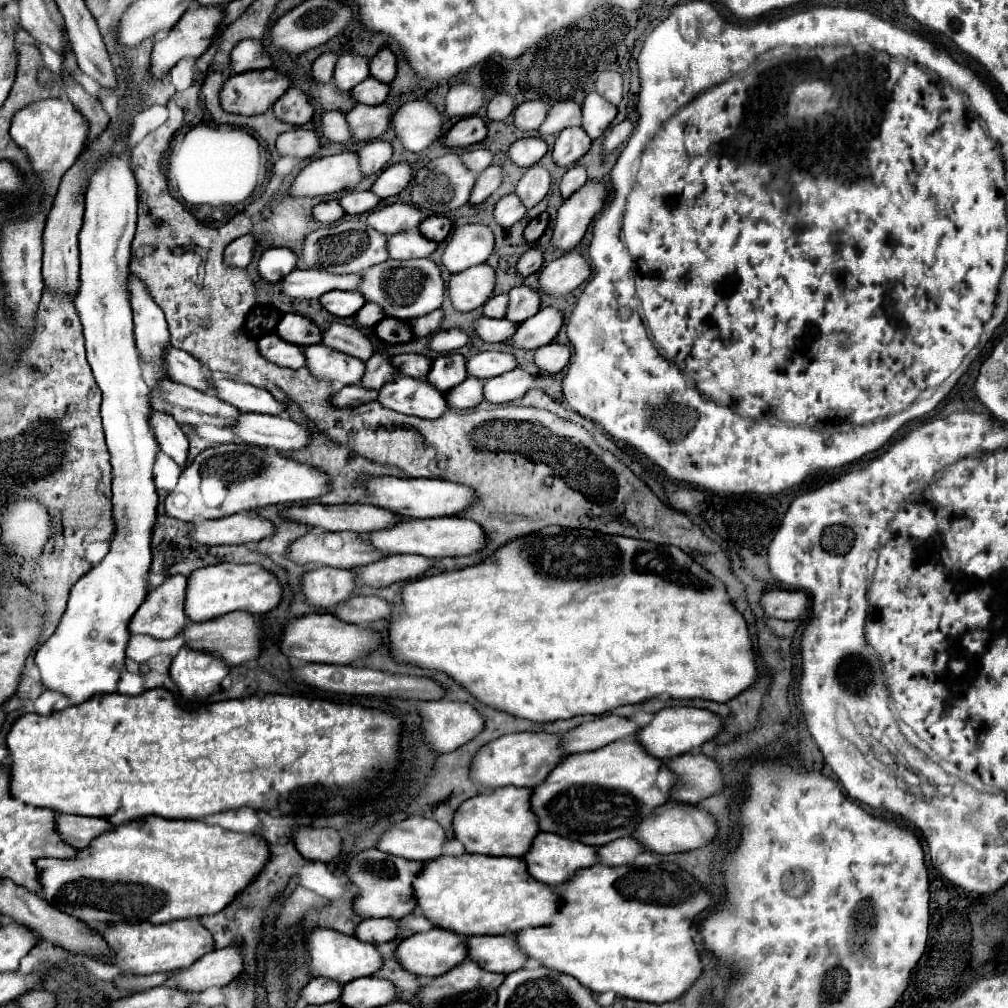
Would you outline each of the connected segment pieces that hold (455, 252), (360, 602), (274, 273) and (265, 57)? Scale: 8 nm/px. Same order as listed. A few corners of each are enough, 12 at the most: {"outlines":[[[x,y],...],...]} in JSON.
{"outlines":[[[478,223],[454,229],[442,263],[450,273],[486,263],[492,229]],[[350,597],[336,607],[342,621],[374,623],[392,615],[382,597]],[[284,247],[260,255],[258,273],[270,283],[292,273],[298,257]],[[256,39],[232,49],[234,73],[274,67],[272,57]]]}

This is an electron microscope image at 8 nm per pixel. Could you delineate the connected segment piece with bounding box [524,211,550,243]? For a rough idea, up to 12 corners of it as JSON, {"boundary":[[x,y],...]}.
{"boundary":[[548,213],[532,219],[524,231],[528,243],[542,237],[548,227]]}

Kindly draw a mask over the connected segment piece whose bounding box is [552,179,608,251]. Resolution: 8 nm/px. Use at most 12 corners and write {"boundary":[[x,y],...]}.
{"boundary":[[582,185],[558,209],[552,243],[564,251],[604,207],[606,187]]}

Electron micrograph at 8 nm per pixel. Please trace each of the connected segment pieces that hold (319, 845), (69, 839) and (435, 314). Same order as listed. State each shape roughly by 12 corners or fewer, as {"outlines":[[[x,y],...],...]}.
{"outlines":[[[300,827],[294,843],[304,859],[334,861],[342,849],[336,829]],[[60,815],[60,837],[76,849],[114,829],[106,819]],[[436,309],[410,321],[416,337],[428,337],[442,325],[444,311]]]}

